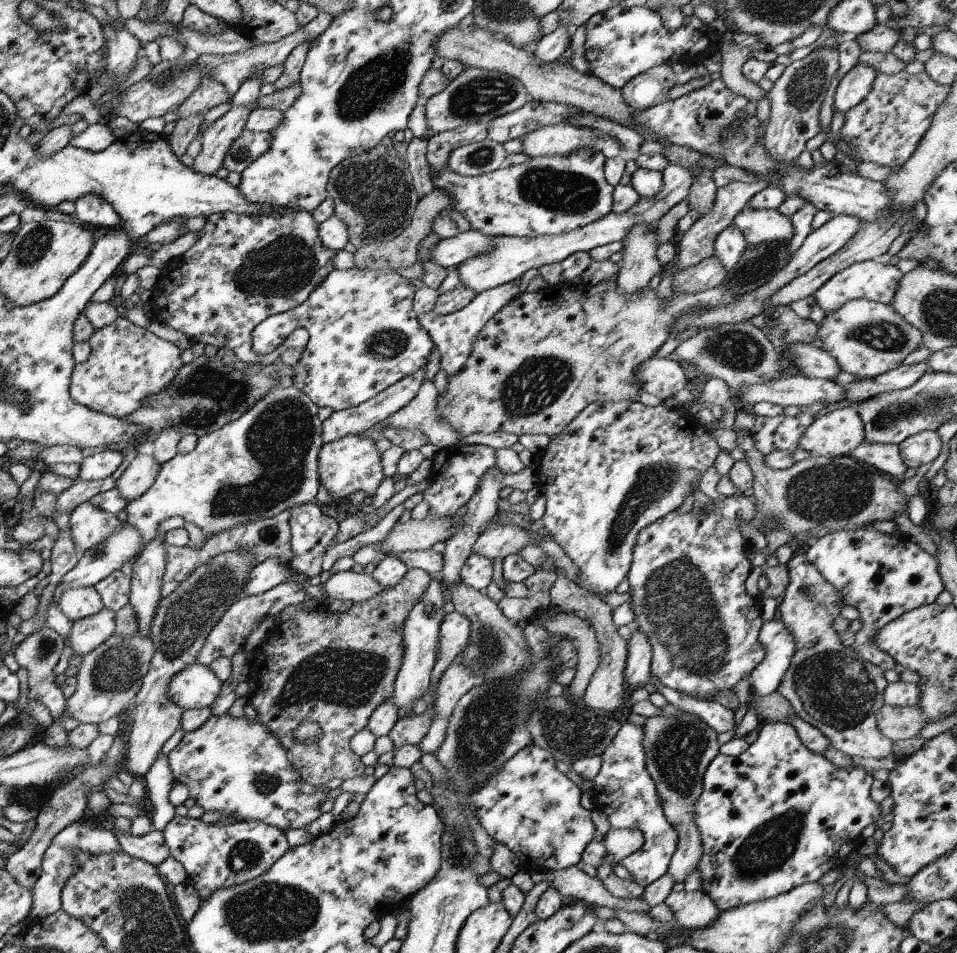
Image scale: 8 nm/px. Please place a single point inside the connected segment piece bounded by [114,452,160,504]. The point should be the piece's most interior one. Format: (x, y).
(138, 476)

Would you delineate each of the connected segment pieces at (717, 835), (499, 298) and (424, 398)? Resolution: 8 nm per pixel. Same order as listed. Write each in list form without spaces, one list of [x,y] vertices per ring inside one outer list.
[[[765,722],[757,733],[757,739],[741,752],[740,755],[732,757],[718,752],[715,758],[709,761],[702,776],[701,794],[694,804],[694,825],[697,827],[700,841],[702,842],[702,855],[698,860],[697,868],[702,880],[701,889],[721,911],[786,893],[793,887],[803,883],[815,882],[829,869],[837,868],[837,866],[843,864],[853,851],[857,851],[862,840],[859,835],[861,830],[867,824],[871,824],[880,818],[878,804],[869,797],[869,786],[871,786],[873,778],[869,773],[866,773],[865,769],[861,767],[845,769],[841,766],[835,766],[825,759],[822,754],[807,750],[798,739],[795,729],[787,722]]]
[[[518,276],[511,282],[481,291],[463,308],[454,313],[437,315],[433,311],[429,311],[422,315],[416,315],[417,322],[428,332],[429,338],[437,346],[438,355],[440,356],[439,366],[440,369],[446,372],[446,377],[450,377],[461,370],[471,352],[472,344],[479,334],[479,330],[489,320],[489,317],[493,316],[500,308],[503,308],[512,298],[521,294],[518,288],[520,278]]]
[[[423,381],[417,394],[403,408],[372,424],[357,436],[373,440],[376,433],[382,433],[387,428],[415,429],[422,432],[429,443],[441,449],[454,445],[459,442],[458,434],[437,416],[434,405],[437,395],[433,381]]]

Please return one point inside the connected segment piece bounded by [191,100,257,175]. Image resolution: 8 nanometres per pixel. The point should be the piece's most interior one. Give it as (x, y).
(216, 139)

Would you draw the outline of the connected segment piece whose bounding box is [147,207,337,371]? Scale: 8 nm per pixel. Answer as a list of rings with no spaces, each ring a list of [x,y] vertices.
[[[269,207],[268,211],[257,214],[213,213],[205,217],[203,227],[196,235],[197,239],[188,250],[160,269],[154,294],[148,302],[150,314],[147,313],[147,319],[154,318],[157,322],[169,324],[192,345],[201,342],[204,346],[215,346],[217,350],[232,350],[240,362],[246,363],[247,370],[258,371],[266,365],[277,363],[279,355],[288,348],[303,350],[308,341],[305,328],[295,328],[281,344],[264,354],[253,352],[250,332],[267,317],[305,302],[313,289],[333,270],[333,256],[337,251],[322,245],[318,237],[318,224],[313,221],[310,212]]]

